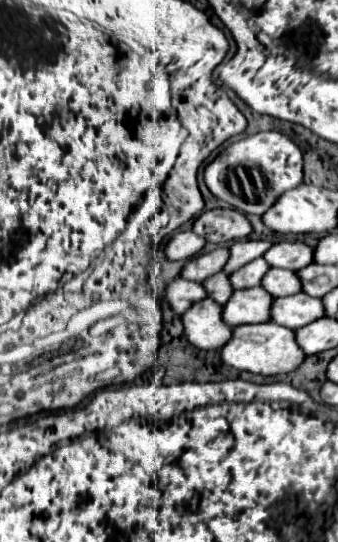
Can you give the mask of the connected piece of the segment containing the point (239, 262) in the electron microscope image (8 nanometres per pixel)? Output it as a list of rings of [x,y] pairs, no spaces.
[[[239,240],[229,248],[229,260],[225,266],[225,274],[233,274],[235,270],[239,270],[241,266],[245,266],[245,262],[251,262],[259,256],[263,256],[267,250],[271,248],[269,240]]]

